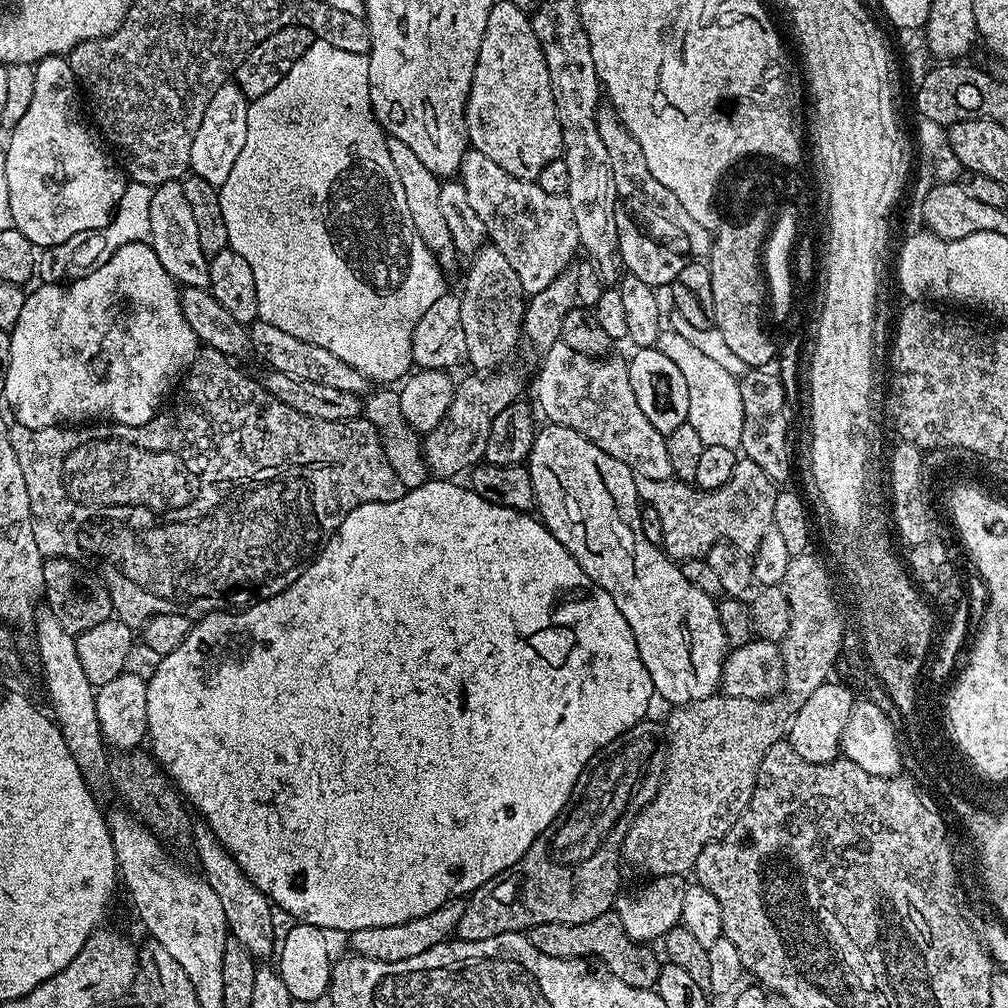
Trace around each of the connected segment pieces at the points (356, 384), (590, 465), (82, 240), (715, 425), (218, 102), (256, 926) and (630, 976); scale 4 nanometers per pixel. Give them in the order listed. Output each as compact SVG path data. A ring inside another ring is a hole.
M259 318L252 321L248 328L248 342L251 351L256 352L260 360L268 363L267 367L273 372L281 372L295 380L305 380L306 382L322 382L322 386L334 386L338 390L346 390L357 394L364 394L369 391L370 381L367 376L363 376L354 366L334 358L330 350L322 346L314 346L300 338L294 338L292 334L286 334L286 330L278 330L270 322Z
M549 422L545 423L544 426L544 429L541 427L535 433L533 448L530 450L526 461L530 482L534 482L535 511L538 513L539 519L548 527L550 534L554 534L554 538L558 538L558 542L562 542L562 546L578 562L578 566L582 566L582 570L586 570L586 574L592 579L593 584L602 586L602 590L606 590L606 594L610 594L610 598L614 598L614 606L618 606L618 610L622 610L622 618L626 618L626 622L634 634L636 645L638 646L638 654L650 674L650 682L655 695L659 699L661 696L662 699L669 700L669 705L679 706L693 704L707 696L717 695L724 674L724 657L730 651L728 639L722 630L722 622L718 622L717 601L710 594L704 593L696 586L691 585L689 579L682 574L681 565L673 560L667 552L649 542L646 534L642 534L642 522L640 521L642 501L639 494L636 493L636 476L633 475L631 469L616 458L612 458L610 454L604 453L594 442L588 441L582 434L576 433L566 426Z
M125 183L124 193L116 207L112 221L104 228L93 232L74 234L74 238L66 238L58 246L43 249L38 256L38 276L45 284L62 284L76 280L86 272L91 272L97 264L105 264L107 260L122 246L139 240L147 241L150 237L150 198L153 185Z
M671 330L661 331L655 347L660 349L678 370L682 370L682 378L686 378L686 386L690 394L690 410L688 424L694 426L698 438L710 446L730 446L739 449L742 442L742 394L739 379L716 365L707 354L701 354L682 334Z
M234 82L218 86L214 98L210 98L210 106L206 106L203 124L200 124L194 134L194 142L190 142L190 162L188 167L191 175L206 178L206 182L217 186L226 182L226 178L230 175L230 170L238 158L238 153L242 151L242 146L246 142L246 114L248 113L249 103L248 97L242 94L242 90Z
M200 822L193 827L192 842L196 850L196 860L201 868L199 871L210 886L210 890L214 890L214 894L218 894L222 902L222 914L226 914L231 939L242 942L242 946L250 950L252 957L262 958L271 952L273 955L278 932L276 936L276 928L272 925L272 912L274 913L272 901L250 882L250 878L246 878L238 862L234 862L234 858L222 846L222 842L218 842L218 838L208 829L207 823Z
M613 910L606 914L598 914L598 918L590 922L578 922L577 924L546 922L527 929L526 935L530 946L534 946L534 950L542 950L542 954L550 954L550 958L562 958L563 960L595 958L603 967L609 968L615 976L622 978L626 986L655 989L658 982L658 974L662 967L661 957L659 955L656 957L648 949L651 947L631 940L624 933L619 911Z

